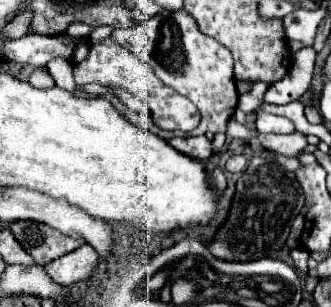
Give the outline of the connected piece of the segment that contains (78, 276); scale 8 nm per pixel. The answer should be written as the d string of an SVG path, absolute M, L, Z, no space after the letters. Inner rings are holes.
M83 244L81 248L45 264L45 272L53 282L61 286L69 286L73 282L89 278L95 270L97 260L99 260L99 254L95 254L93 246Z

